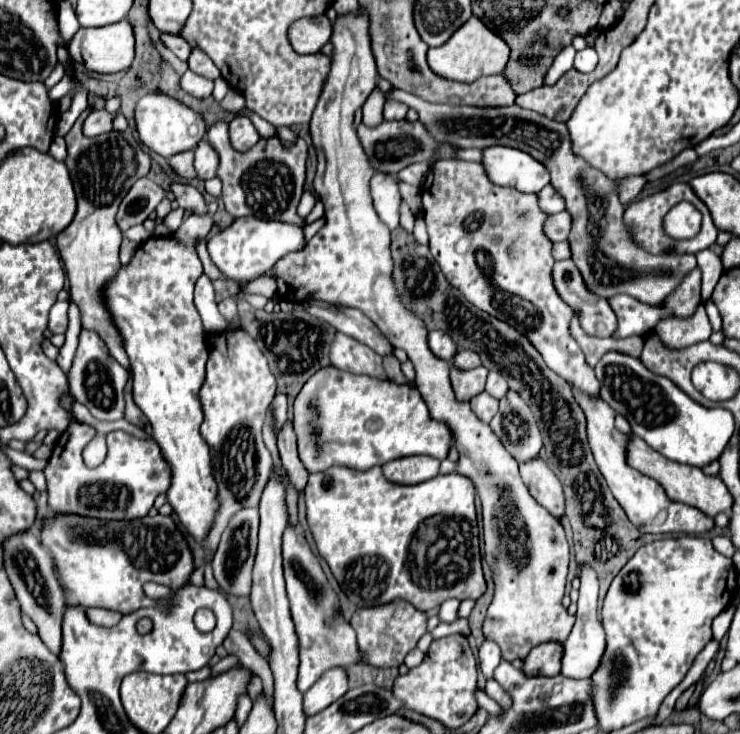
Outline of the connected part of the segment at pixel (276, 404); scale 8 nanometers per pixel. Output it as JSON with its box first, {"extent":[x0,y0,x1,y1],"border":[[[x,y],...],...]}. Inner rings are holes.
{"extent":[270,394,286,432],"border":[[[276,394],[276,398],[270,404],[270,412],[274,418],[274,430],[280,432],[280,426],[284,426],[286,422],[286,396],[284,394]]]}

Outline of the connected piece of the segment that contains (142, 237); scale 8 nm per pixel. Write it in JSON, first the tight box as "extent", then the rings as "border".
{"extent":[124,224,150,244],"border":[[[140,224],[140,226],[134,226],[132,230],[128,230],[124,236],[130,238],[130,240],[134,240],[136,244],[142,244],[142,242],[146,242],[150,238],[150,232]]]}

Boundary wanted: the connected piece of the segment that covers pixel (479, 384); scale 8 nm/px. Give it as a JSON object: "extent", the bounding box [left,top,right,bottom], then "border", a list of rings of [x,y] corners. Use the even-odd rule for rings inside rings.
{"extent":[450,364,488,400],"border":[[[450,364],[450,382],[456,392],[458,400],[470,400],[478,392],[484,390],[488,370],[484,366],[472,368],[472,370],[456,370],[454,364]]]}

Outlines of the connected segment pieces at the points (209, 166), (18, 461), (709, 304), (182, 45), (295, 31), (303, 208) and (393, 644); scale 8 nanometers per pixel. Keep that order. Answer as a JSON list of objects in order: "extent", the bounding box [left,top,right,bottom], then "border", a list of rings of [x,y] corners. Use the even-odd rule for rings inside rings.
[{"extent":[194,140,220,180],"border":[[[202,140],[198,146],[196,146],[196,160],[194,160],[194,168],[198,172],[198,178],[202,180],[208,180],[208,178],[214,178],[216,176],[216,166],[220,164],[220,158],[216,156],[216,150],[212,150],[212,144]]]},{"extent":[6,448,46,470],"border":[[[8,448],[6,454],[10,456],[10,460],[12,460],[16,466],[22,466],[22,468],[26,468],[26,470],[44,470],[44,466],[46,466],[46,460],[38,460],[38,458],[34,458],[34,456],[30,456],[30,454],[16,452],[16,450],[12,450],[12,448]]]},{"extent":[705,298,722,332],"border":[[[709,298],[705,303],[705,309],[708,314],[710,323],[712,325],[713,332],[716,332],[718,330],[721,330],[722,328],[722,318],[720,316],[720,313],[713,303],[712,299]]]},{"extent":[162,34,190,60],"border":[[[162,34],[162,42],[180,58],[180,60],[188,60],[190,56],[190,46],[188,42],[184,42],[184,38],[176,36],[176,34]]]},{"extent":[288,14,332,54],"border":[[[326,14],[316,18],[296,20],[288,30],[290,44],[300,54],[320,52],[322,46],[330,42],[330,36],[332,36],[332,24],[326,18]]]},{"extent":[298,190,316,216],"border":[[[304,190],[302,198],[300,198],[300,204],[298,204],[298,214],[300,216],[308,216],[308,212],[312,212],[314,204],[316,204],[316,194]]]},{"extent":[350,600,426,668],"border":[[[394,600],[376,608],[358,608],[350,624],[356,630],[358,648],[364,652],[364,664],[398,668],[404,664],[406,654],[416,646],[418,638],[426,632],[426,614],[406,600]]]}]

